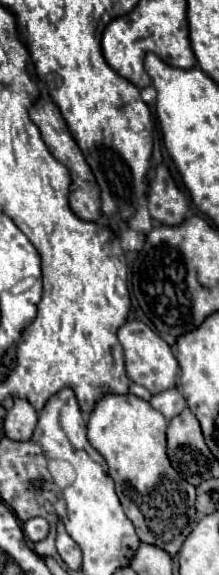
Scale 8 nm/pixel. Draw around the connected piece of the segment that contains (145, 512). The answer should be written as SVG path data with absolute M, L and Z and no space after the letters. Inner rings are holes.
M133 393L103 395L87 419L89 443L105 457L125 515L135 525L139 539L175 555L197 523L193 507L195 487L181 479L181 475L171 467L165 431L167 419L153 409L149 401L139 399Z

